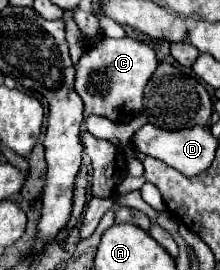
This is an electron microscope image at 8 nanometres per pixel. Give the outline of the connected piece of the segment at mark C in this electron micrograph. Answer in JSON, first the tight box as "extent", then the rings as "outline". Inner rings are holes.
{"extent":[74,37,158,121],"outline":[[[104,37],[100,43],[90,45],[76,63],[76,81],[74,81],[74,89],[84,101],[84,117],[100,115],[110,121],[126,121],[134,113],[140,113],[144,87],[150,81],[152,73],[156,71],[156,65],[158,61],[154,49],[130,37],[122,37],[122,39]],[[94,75],[100,75],[104,81],[108,79],[108,83],[92,85]]]}

